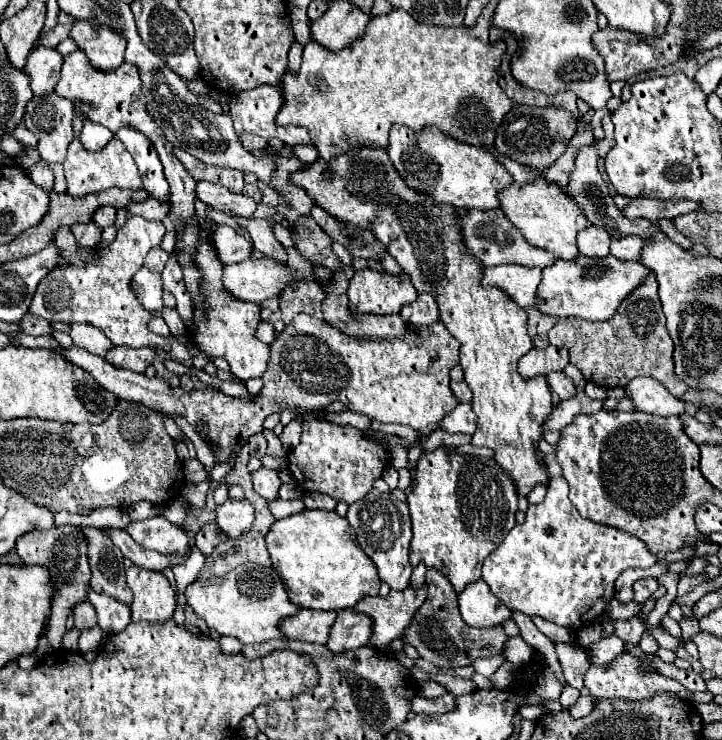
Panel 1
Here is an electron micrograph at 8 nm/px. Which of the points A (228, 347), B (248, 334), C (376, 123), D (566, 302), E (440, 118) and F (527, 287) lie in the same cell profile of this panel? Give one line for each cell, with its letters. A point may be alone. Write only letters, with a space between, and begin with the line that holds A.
A B
C E
D
F

